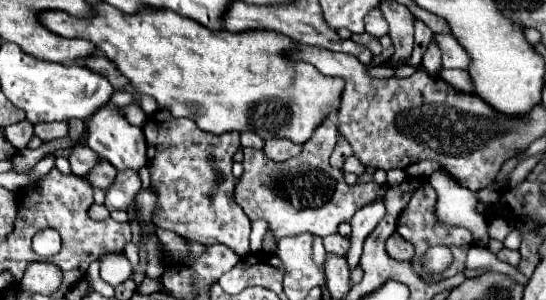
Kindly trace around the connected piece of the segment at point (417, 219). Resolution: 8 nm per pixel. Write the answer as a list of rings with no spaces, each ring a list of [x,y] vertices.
[[[423,180],[421,186],[413,192],[407,208],[401,212],[401,216],[397,220],[397,234],[415,246],[415,254],[413,254],[410,262],[414,271],[421,277],[424,277],[421,256],[425,254],[425,250],[431,248],[431,246],[447,246],[447,248],[450,248],[452,254],[455,254],[455,262],[451,264],[451,268],[447,272],[443,272],[441,275],[443,278],[449,278],[457,272],[465,270],[466,254],[469,246],[473,244],[473,234],[465,228],[441,225],[441,222],[437,222],[435,204],[437,204],[437,192],[427,180]]]

